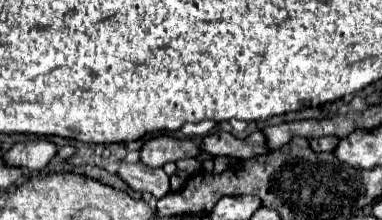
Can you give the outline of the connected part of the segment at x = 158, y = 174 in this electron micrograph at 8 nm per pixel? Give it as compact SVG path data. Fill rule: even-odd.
M126 160L120 162L118 176L132 188L140 192L152 192L156 198L162 198L170 192L168 174L162 168L148 168L140 162L130 164Z

